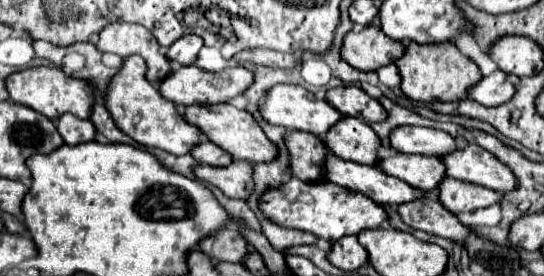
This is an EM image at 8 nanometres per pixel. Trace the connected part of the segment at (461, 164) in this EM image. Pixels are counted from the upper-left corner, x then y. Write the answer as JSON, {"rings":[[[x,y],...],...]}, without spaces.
{"rings":[[[466,144],[458,148],[458,154],[446,154],[446,158],[440,160],[450,178],[486,186],[500,194],[516,188],[514,174],[478,144]]]}

